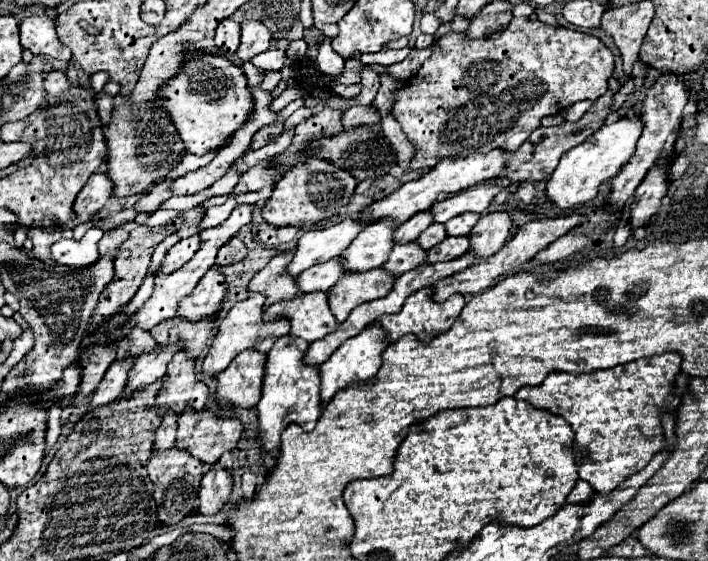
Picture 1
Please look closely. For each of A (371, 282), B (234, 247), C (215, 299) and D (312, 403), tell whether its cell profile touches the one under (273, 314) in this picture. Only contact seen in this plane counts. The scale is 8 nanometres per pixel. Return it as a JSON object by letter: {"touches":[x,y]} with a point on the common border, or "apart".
{"A":{"touches":[331,310]},"B":"apart","C":"apart","D":{"touches":[299,337]}}

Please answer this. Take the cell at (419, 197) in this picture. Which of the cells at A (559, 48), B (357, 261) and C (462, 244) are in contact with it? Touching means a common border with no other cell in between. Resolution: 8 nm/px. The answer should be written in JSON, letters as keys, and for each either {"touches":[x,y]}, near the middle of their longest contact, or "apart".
{"A":{"touches":[467,156]},"B":{"touches":[382,219]},"C":"apart"}

